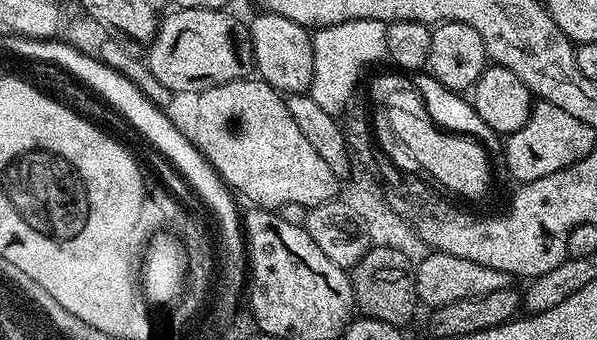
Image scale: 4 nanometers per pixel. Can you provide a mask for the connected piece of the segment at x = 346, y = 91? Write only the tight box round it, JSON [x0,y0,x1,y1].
[309,19,387,116]

